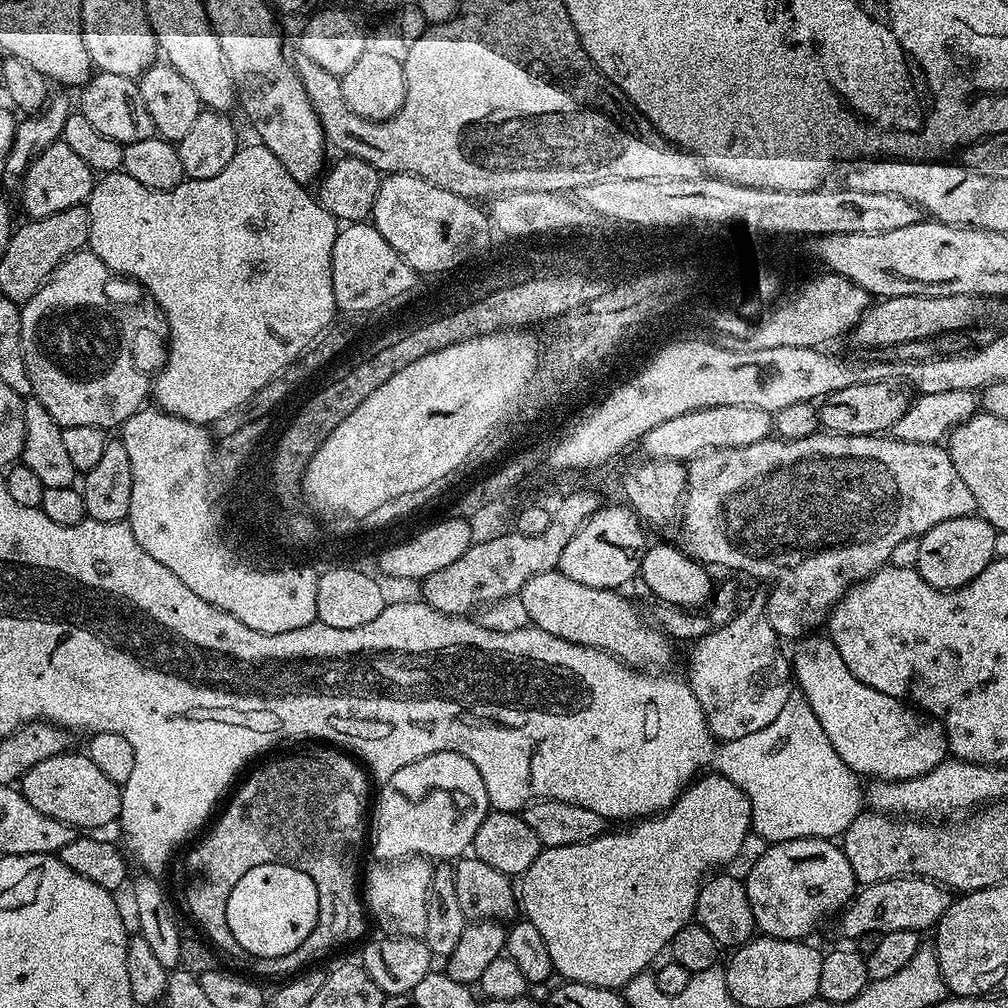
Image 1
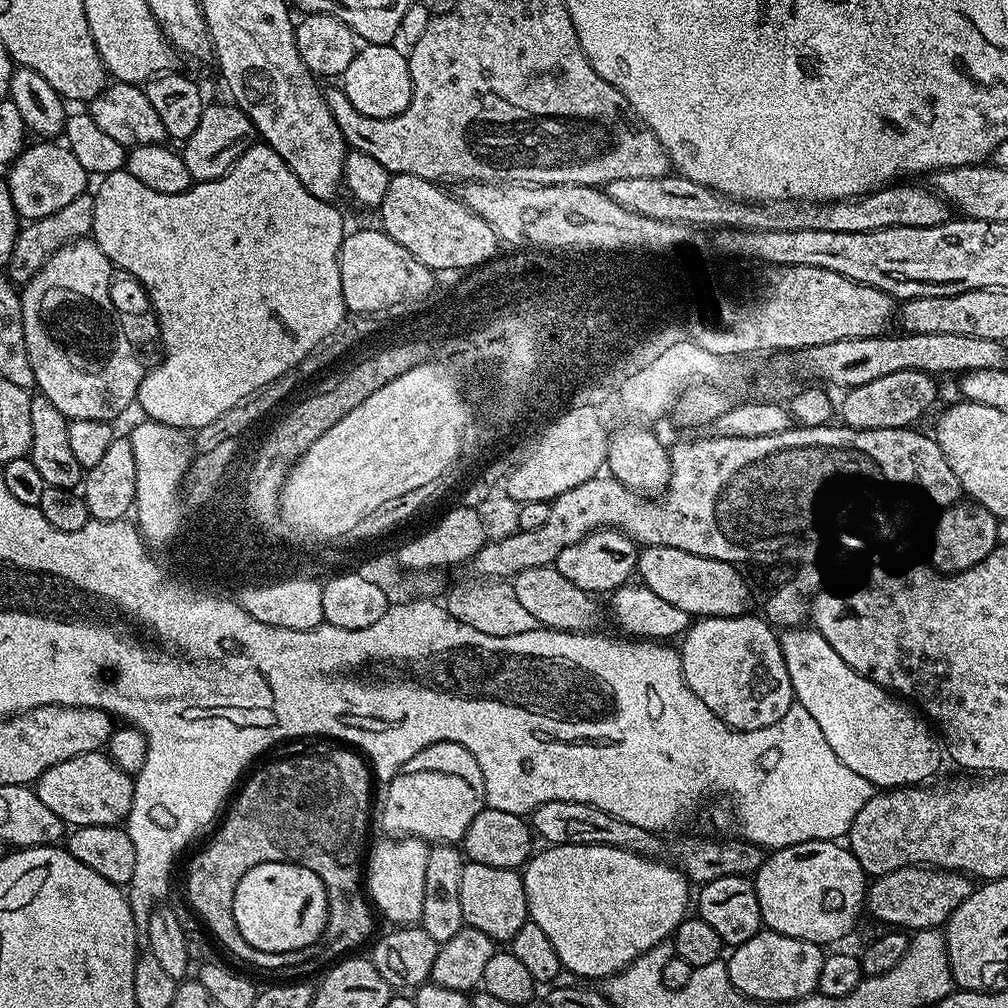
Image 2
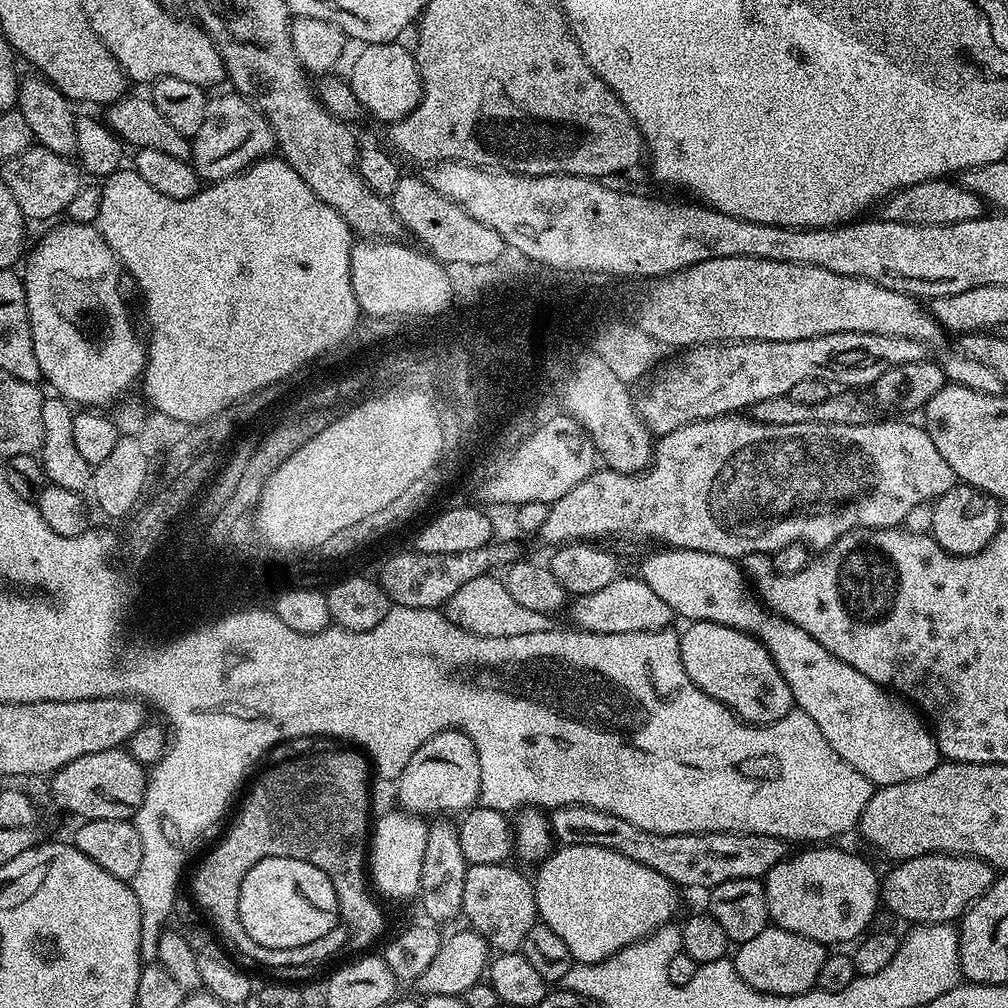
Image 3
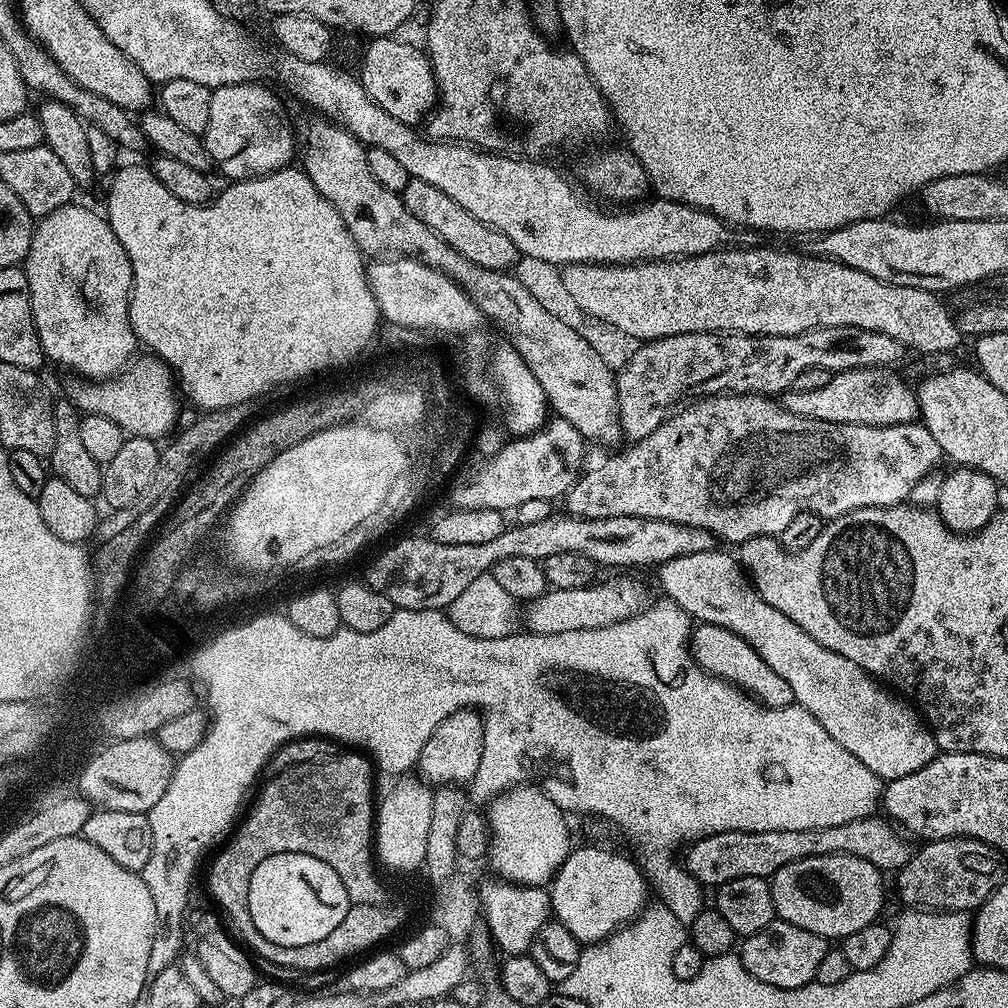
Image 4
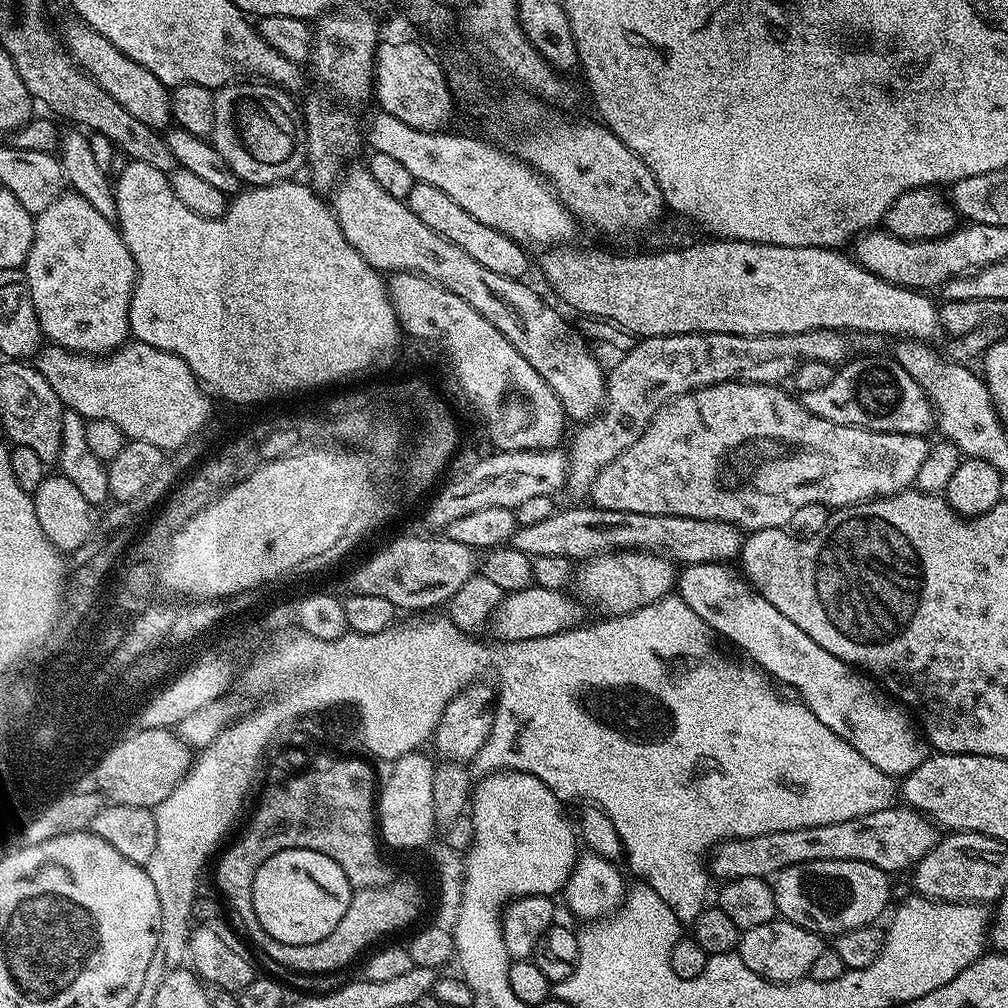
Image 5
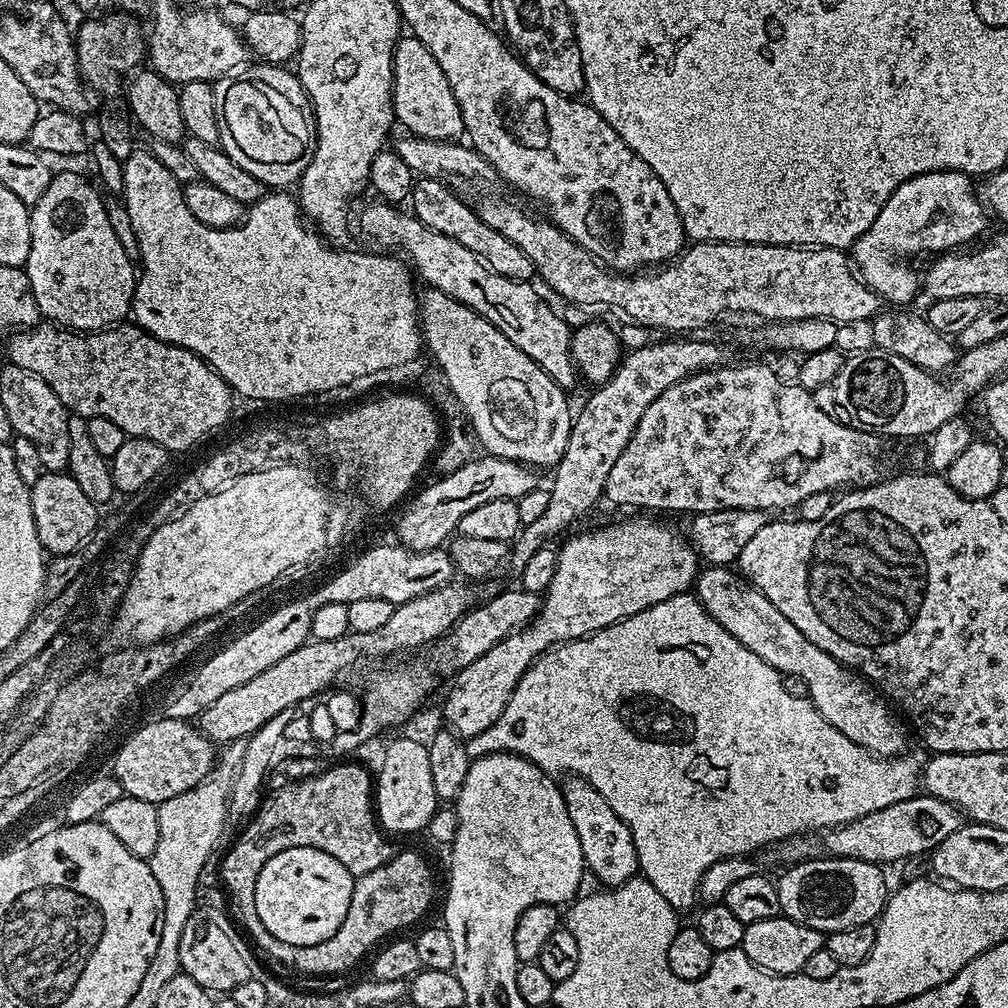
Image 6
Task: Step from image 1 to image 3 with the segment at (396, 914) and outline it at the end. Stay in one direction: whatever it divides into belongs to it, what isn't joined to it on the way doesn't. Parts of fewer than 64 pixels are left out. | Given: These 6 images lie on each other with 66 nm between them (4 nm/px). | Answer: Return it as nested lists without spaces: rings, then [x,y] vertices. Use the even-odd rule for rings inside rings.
[[[403,810],[388,812],[380,821],[375,821],[370,832],[370,880],[375,891],[381,897],[389,896],[392,900],[415,901],[420,894],[422,882],[422,857],[426,855],[426,842],[428,841],[428,824],[421,817]]]

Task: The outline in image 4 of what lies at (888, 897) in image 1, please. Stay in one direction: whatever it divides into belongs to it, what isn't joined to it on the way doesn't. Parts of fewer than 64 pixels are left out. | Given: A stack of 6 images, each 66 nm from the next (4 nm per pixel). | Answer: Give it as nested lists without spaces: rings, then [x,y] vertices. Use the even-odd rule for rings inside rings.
[[[951,836],[948,840],[921,843],[919,847],[894,876],[901,898],[908,903],[905,905],[919,906],[924,910],[968,912],[979,908],[1005,879],[1005,857],[999,848],[981,840]]]

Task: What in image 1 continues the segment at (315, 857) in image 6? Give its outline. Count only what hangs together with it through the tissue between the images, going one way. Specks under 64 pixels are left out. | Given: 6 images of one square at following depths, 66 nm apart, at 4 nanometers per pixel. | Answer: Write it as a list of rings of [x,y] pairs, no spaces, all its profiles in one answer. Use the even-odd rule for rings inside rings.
[[[263,864],[254,866],[238,878],[238,886],[226,893],[224,901],[224,923],[227,924],[232,939],[240,947],[241,953],[249,952],[252,956],[261,956],[264,962],[290,954],[306,942],[306,934],[310,934],[318,918],[318,886],[314,886],[314,878],[310,874],[302,874],[289,864]]]

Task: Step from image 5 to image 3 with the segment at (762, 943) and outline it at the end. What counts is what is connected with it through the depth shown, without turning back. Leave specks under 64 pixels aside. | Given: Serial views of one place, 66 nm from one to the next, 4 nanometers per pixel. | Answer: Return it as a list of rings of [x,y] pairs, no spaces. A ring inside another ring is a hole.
[[[775,926],[764,928],[762,934],[750,938],[750,942],[742,942],[735,952],[735,975],[740,976],[742,982],[754,986],[754,990],[779,996],[812,991],[816,987],[818,970],[822,970],[822,962],[826,962],[830,954],[829,949],[817,940]]]

